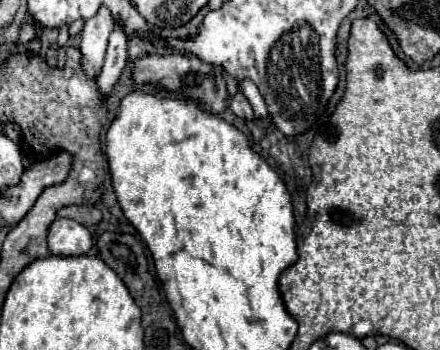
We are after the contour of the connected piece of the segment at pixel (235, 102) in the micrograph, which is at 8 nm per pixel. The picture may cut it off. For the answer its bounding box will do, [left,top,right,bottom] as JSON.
[230,92,254,120]

